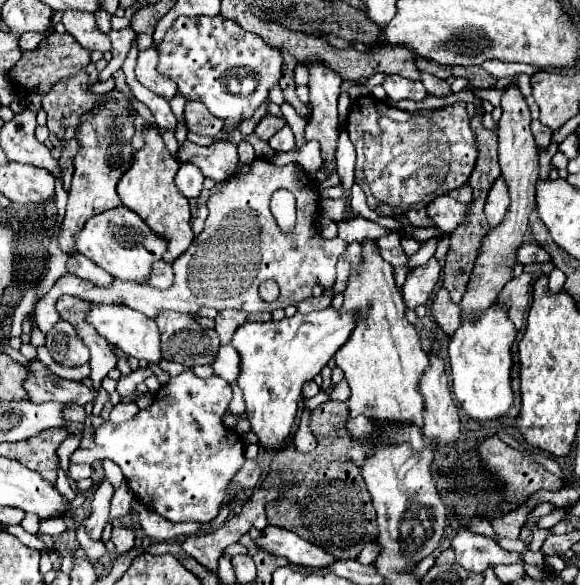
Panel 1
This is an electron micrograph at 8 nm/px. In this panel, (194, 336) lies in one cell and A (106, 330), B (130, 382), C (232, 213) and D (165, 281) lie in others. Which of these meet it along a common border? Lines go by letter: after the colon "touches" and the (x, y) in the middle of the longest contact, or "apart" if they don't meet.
A: touches (159, 337)
B: apart
C: touches (176, 311)
D: apart

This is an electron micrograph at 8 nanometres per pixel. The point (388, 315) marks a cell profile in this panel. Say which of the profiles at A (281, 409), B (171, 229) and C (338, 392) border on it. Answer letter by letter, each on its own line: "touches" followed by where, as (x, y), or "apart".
A: touches (347, 339)
B: apart
C: touches (349, 389)

